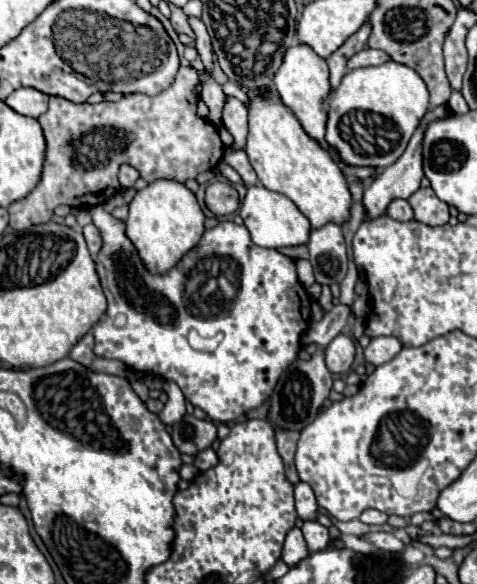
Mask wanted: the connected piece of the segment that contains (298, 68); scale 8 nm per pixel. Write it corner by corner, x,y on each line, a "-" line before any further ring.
293,46
285,52
285,58
283,58
283,64
279,68
279,72
275,74
273,78
273,84
275,84
275,90
279,92
283,104
287,104
297,120
301,122
303,130
309,134
309,138
313,138
323,150
327,150
331,154
331,158
335,162
341,162
339,158
339,152
327,144
325,140
325,130
327,130
327,110
325,110
325,104
327,104
327,98
331,96
331,84
329,84
329,66
323,58
315,56
315,52
309,48
309,46

